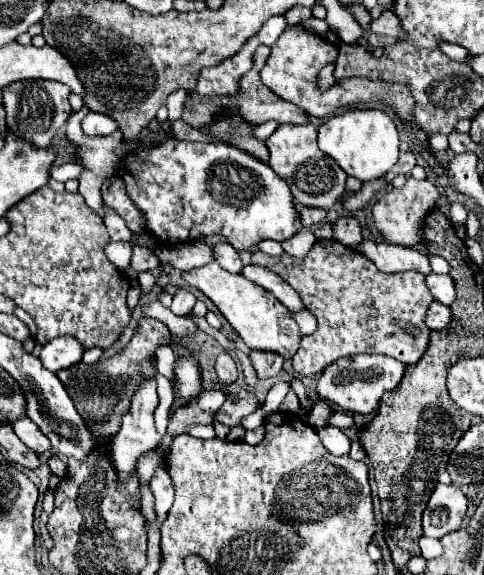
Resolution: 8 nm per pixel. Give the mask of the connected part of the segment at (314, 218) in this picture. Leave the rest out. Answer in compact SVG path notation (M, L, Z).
M301 207L301 215L303 215L303 225L305 227L321 225L321 223L327 221L327 211L317 209L317 207Z

